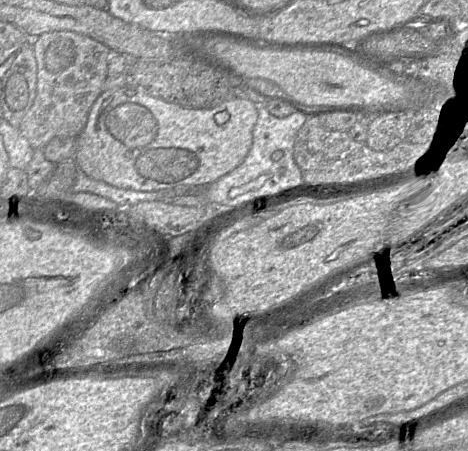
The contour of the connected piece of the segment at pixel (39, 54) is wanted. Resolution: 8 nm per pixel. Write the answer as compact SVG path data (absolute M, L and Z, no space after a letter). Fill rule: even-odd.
M70 31L48 32L31 40L37 62L37 94L18 128L37 149L55 137L77 137L81 133L91 107L102 93L112 51L88 36Z

